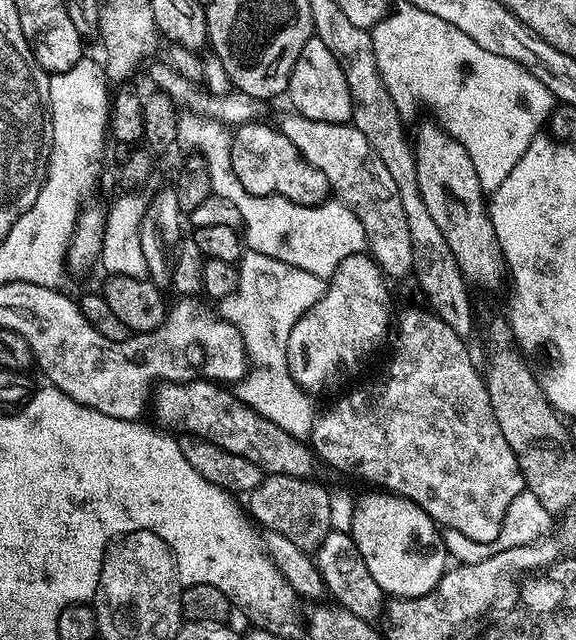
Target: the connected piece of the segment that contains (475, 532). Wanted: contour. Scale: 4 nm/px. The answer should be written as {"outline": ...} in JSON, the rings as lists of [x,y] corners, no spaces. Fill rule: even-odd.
{"outline":[[[429,308],[406,309],[402,314],[397,314],[392,325],[392,336],[389,338],[390,362],[386,365],[386,385],[374,381],[371,385],[362,385],[359,389],[351,391],[347,397],[339,399],[335,405],[330,405],[326,410],[319,412],[314,419],[314,426],[308,438],[315,454],[322,457],[334,469],[339,469],[342,473],[351,473],[354,477],[359,477],[362,481],[371,481],[371,486],[387,493],[394,493],[398,497],[406,497],[412,503],[416,503],[423,511],[432,518],[439,526],[446,529],[460,531],[460,535],[467,537],[469,541],[476,543],[492,543],[500,535],[502,524],[506,518],[508,507],[516,495],[520,495],[527,488],[527,483],[522,477],[520,463],[517,456],[508,445],[504,434],[500,431],[500,426],[493,415],[492,403],[489,402],[488,391],[483,374],[474,366],[474,361],[470,358],[470,349],[462,342],[462,337],[466,337],[475,328],[476,321],[450,321],[444,323],[443,319],[437,317]]]}

